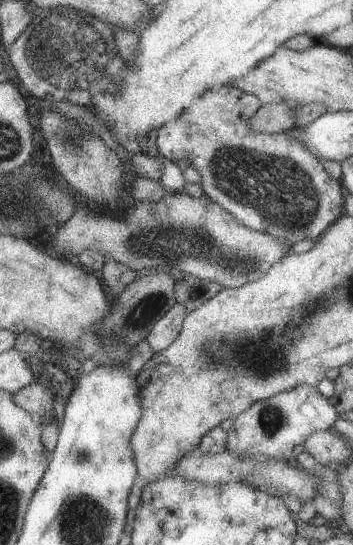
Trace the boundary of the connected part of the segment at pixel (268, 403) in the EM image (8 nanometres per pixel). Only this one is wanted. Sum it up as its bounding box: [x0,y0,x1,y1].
[226,385,337,460]

